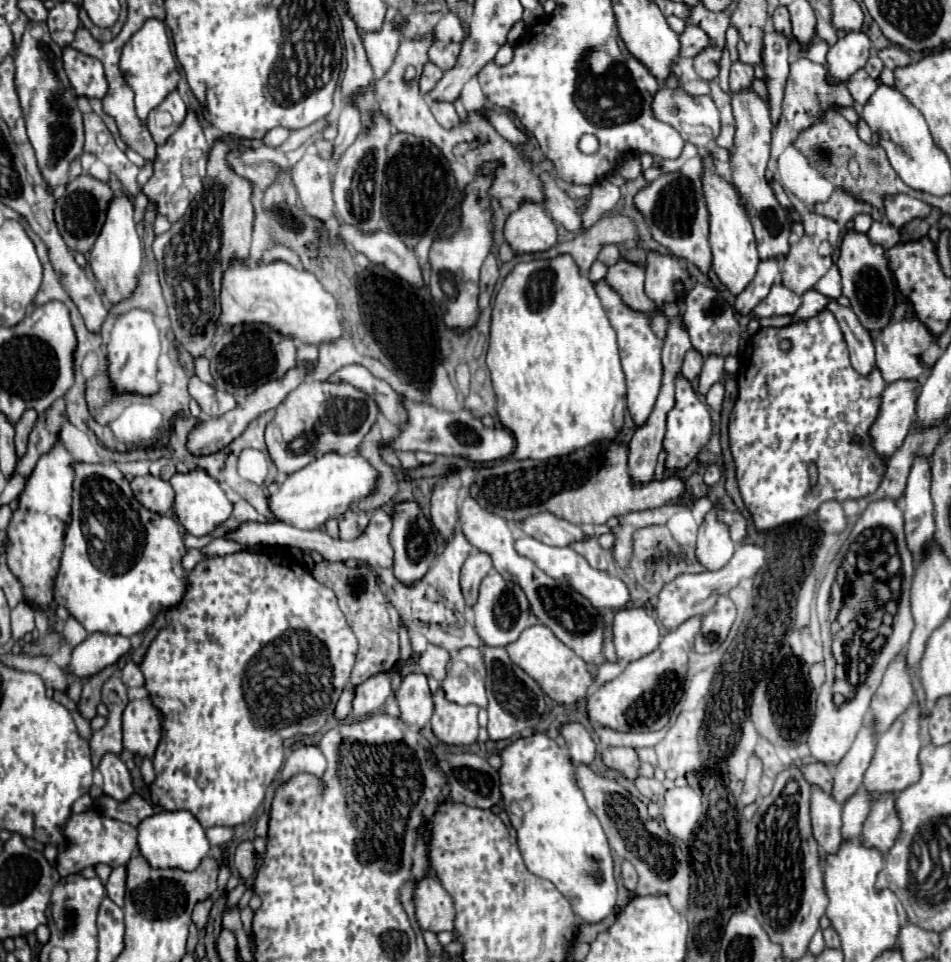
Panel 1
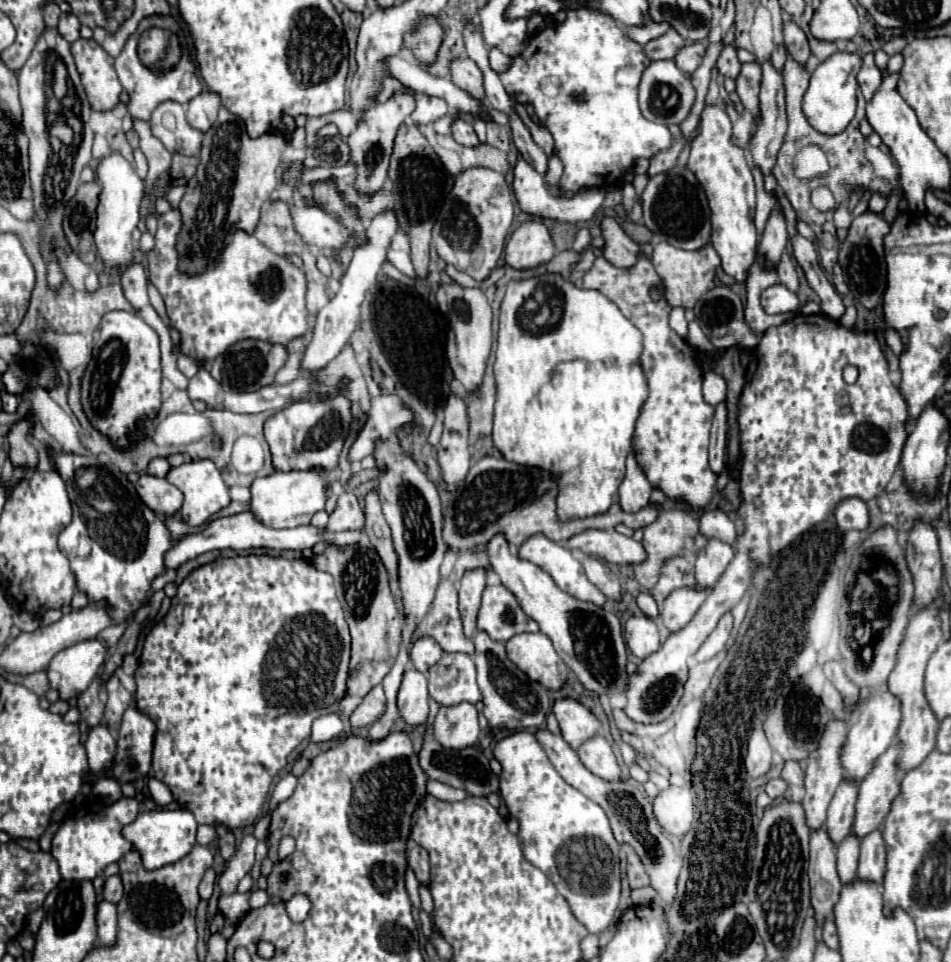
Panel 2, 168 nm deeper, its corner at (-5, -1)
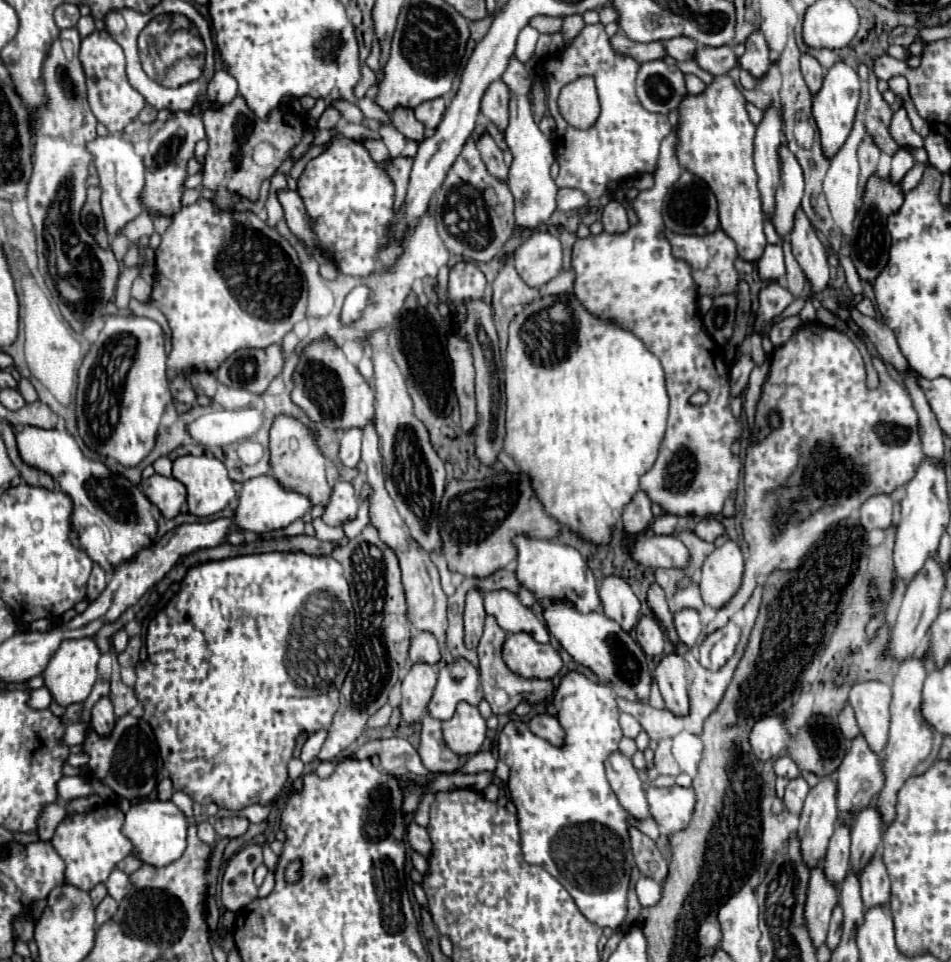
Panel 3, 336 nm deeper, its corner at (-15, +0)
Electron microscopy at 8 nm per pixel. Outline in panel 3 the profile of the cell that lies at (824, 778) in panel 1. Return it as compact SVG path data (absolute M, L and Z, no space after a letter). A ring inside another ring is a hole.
M787 755L775 759L775 763L773 763L773 771L775 771L777 777L785 777L785 779L795 779L795 777L801 775L799 767L795 765L795 761L793 761L791 757L787 757Z

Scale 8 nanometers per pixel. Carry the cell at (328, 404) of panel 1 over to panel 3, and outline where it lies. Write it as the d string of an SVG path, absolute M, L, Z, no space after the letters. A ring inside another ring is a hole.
M279 415L273 421L271 437L269 437L269 465L271 465L271 477L283 485L287 491L303 493L305 497L311 497L313 505L327 505L329 501L329 485L325 479L325 463L321 449L313 441L313 431L309 431L305 425L301 425L297 419Z

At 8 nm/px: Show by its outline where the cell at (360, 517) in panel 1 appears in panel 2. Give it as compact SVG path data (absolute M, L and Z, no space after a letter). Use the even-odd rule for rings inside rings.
M345 492L337 500L337 510L329 516L327 528L333 532L343 530L359 530L365 526L365 510L359 506L359 500L355 494Z

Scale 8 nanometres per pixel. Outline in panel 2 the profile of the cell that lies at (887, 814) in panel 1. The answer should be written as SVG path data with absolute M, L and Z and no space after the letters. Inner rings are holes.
M873 830L861 840L861 856L857 868L859 878L881 884L885 874L885 862L887 862L887 846L883 842L883 832Z

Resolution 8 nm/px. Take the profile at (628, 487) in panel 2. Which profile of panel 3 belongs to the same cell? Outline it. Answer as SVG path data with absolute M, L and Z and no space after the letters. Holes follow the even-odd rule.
M639 491L623 511L623 531L627 535L639 535L649 527L651 519L651 499L643 491Z

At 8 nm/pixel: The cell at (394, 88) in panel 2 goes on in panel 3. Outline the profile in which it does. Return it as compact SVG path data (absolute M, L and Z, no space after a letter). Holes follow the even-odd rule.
M361 65L361 79L357 81L355 85L355 97L357 99L363 99L365 93L377 83L377 75L367 67L367 65Z

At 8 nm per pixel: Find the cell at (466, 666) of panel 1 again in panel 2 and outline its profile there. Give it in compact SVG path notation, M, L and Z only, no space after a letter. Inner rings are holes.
M443 654L443 658L429 670L429 694L441 706L481 702L473 658L469 654Z

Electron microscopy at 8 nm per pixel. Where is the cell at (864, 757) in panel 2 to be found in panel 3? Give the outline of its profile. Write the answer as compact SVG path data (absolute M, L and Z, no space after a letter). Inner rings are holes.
M857 735L855 741L851 743L849 753L845 755L841 767L837 769L837 805L839 805L839 817L837 821L843 821L843 813L857 813L863 811L867 805L871 805L875 801L875 797L879 795L879 791L883 789L883 771L881 771L881 757L877 753L873 753L863 735Z

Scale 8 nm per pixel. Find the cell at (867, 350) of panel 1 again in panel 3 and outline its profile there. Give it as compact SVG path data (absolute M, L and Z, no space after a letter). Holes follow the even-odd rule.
M799 207L795 213L795 223L789 233L793 257L813 283L813 291L821 291L827 287L829 281L829 263L825 249L815 233L815 227Z

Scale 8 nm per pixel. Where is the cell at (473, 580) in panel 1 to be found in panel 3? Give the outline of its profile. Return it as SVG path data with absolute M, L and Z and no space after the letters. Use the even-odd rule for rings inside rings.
M471 589L467 593L467 605L465 605L465 647L477 649L479 639L483 635L483 623L485 623L485 609L483 609L483 593L479 589Z

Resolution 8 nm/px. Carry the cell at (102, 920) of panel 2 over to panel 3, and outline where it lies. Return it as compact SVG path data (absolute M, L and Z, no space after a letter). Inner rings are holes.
M105 895L105 899L95 907L95 921L97 921L97 925L109 921L115 915L115 911L117 911L117 901L113 897Z

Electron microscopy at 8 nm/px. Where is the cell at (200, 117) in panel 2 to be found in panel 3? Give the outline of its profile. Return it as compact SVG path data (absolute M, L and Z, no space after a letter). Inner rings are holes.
M221 69L213 75L207 89L207 99L219 101L219 103L231 103L237 95L237 81L227 73L227 69Z

